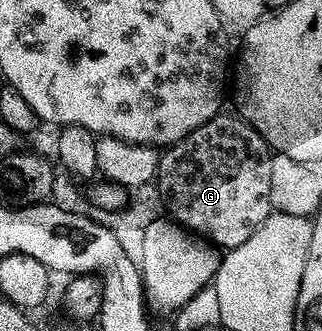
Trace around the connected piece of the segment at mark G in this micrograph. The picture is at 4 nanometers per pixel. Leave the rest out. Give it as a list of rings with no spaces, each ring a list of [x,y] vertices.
[[[215,116],[160,155],[155,180],[168,215],[220,249],[236,248],[273,210],[269,198],[270,157],[264,139],[239,117]]]

